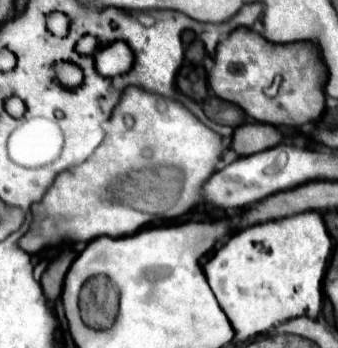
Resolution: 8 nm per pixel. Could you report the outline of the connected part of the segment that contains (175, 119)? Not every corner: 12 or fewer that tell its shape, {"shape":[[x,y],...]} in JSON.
{"shape":[[127,87],[95,153],[31,205],[19,245],[127,237],[153,215],[107,197],[129,169],[183,173],[177,219],[227,147],[183,103]]}

